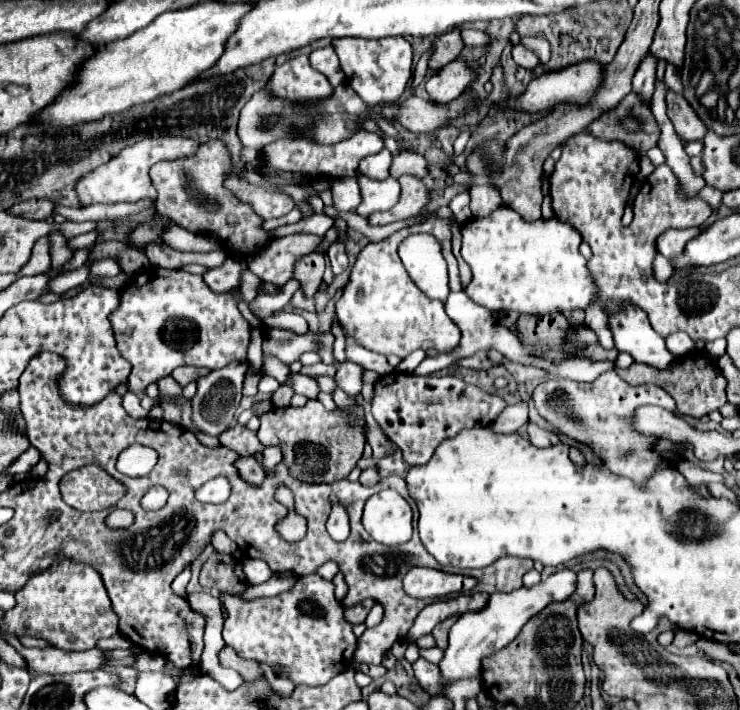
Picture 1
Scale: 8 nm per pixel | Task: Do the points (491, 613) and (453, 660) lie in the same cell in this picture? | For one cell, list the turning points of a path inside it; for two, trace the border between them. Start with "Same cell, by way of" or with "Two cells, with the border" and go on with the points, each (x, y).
Same cell, by way of (455, 663)

